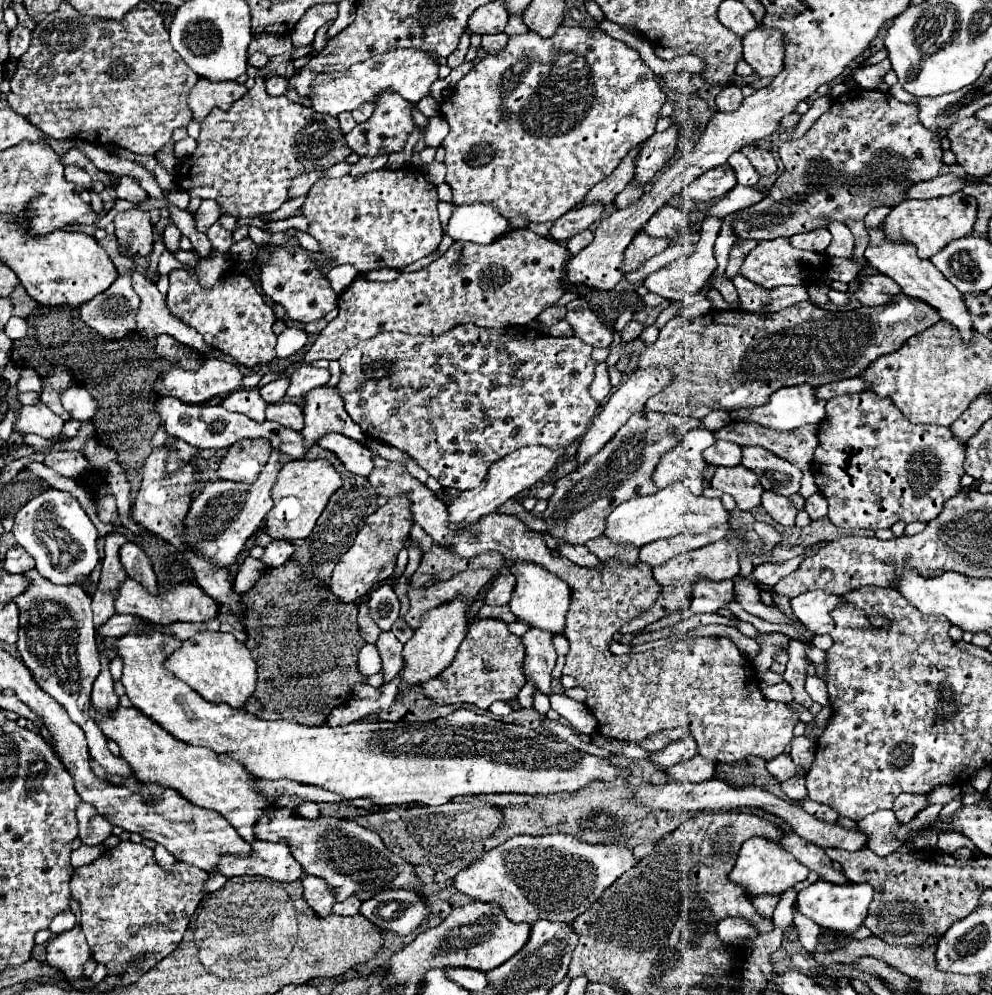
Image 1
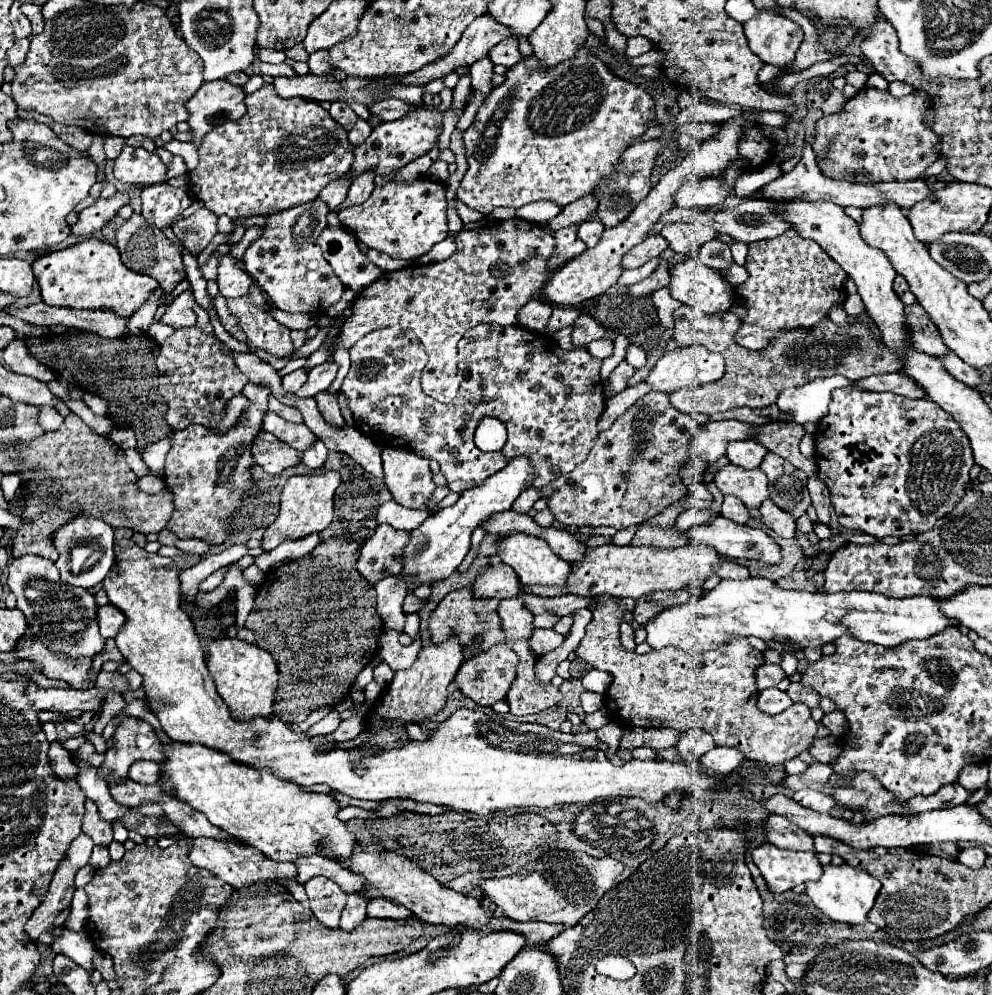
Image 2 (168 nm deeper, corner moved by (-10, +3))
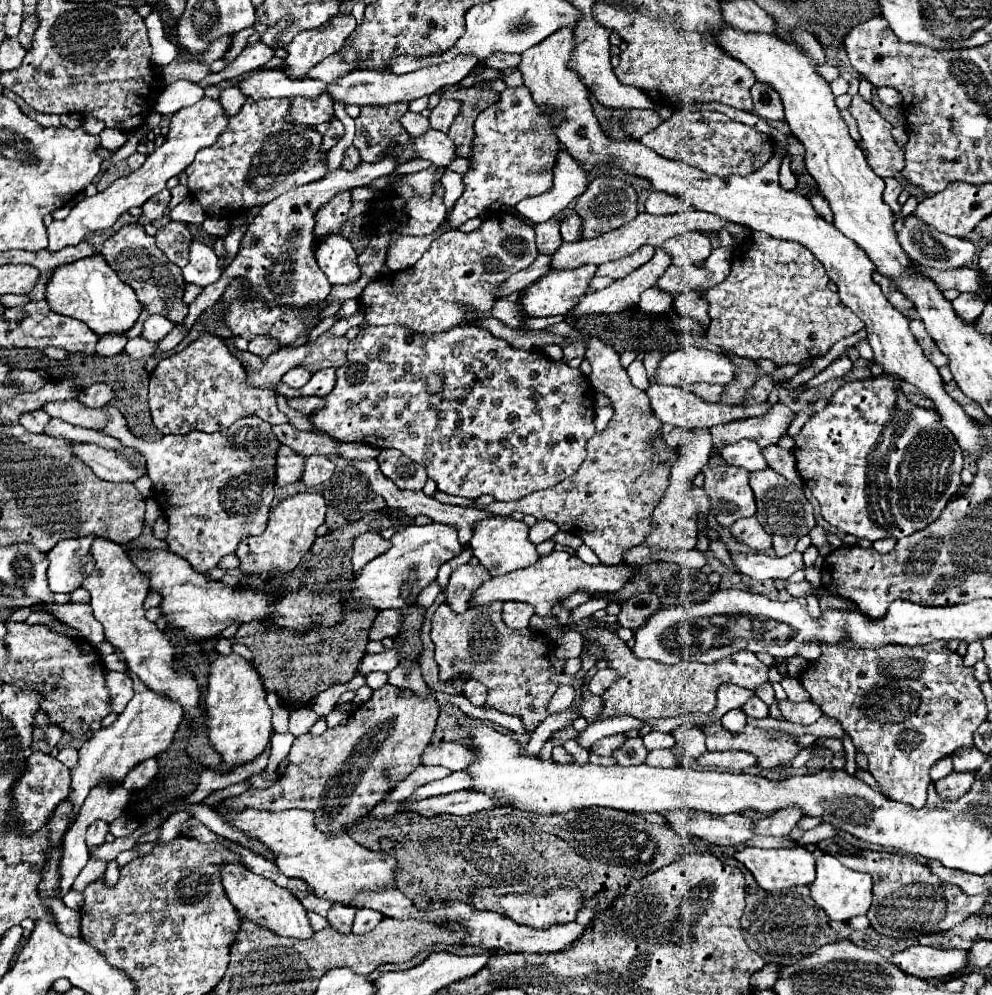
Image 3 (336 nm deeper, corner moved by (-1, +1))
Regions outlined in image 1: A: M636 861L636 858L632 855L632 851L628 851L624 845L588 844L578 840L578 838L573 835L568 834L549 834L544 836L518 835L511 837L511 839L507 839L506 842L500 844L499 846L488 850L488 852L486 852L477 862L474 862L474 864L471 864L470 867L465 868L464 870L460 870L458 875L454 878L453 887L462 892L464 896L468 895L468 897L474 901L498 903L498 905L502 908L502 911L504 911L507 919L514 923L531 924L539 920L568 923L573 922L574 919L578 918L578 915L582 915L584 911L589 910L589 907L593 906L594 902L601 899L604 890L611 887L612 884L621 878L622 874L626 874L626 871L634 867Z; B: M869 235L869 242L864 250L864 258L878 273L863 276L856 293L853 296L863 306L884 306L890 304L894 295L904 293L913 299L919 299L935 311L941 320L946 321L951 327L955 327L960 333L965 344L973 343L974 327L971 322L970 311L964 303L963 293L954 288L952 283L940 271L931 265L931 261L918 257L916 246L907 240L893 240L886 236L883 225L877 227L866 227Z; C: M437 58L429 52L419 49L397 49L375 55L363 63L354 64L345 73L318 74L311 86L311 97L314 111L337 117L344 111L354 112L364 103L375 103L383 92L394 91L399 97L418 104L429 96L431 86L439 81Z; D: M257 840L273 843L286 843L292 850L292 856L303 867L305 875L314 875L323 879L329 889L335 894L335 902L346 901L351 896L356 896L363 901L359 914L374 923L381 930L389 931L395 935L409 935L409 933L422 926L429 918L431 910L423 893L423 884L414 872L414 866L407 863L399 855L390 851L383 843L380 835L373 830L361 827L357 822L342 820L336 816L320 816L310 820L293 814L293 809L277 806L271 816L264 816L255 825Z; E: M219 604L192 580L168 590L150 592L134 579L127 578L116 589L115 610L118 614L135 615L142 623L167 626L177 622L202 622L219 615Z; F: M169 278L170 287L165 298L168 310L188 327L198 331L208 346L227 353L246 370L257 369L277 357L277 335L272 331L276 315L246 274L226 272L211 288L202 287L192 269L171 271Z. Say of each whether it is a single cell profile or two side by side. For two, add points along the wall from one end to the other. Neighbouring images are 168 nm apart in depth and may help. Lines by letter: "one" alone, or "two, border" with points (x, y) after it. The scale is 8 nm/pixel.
A: one
B: two, border (878, 272), (889, 276), (900, 287), (901, 291)
C: one
D: two, border (421, 891), (406, 888), (386, 889), (377, 892), (363, 901)
E: one
F: one

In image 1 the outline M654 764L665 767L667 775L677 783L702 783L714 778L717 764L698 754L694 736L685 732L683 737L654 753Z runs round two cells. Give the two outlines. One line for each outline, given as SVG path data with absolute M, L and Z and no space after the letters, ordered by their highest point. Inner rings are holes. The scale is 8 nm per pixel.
M685 732L683 737L667 745L664 750L654 753L654 764L665 767L666 771L674 765L687 761L698 754L694 736Z
M697 754L674 765L666 772L677 783L702 783L714 778L716 767L717 764Z

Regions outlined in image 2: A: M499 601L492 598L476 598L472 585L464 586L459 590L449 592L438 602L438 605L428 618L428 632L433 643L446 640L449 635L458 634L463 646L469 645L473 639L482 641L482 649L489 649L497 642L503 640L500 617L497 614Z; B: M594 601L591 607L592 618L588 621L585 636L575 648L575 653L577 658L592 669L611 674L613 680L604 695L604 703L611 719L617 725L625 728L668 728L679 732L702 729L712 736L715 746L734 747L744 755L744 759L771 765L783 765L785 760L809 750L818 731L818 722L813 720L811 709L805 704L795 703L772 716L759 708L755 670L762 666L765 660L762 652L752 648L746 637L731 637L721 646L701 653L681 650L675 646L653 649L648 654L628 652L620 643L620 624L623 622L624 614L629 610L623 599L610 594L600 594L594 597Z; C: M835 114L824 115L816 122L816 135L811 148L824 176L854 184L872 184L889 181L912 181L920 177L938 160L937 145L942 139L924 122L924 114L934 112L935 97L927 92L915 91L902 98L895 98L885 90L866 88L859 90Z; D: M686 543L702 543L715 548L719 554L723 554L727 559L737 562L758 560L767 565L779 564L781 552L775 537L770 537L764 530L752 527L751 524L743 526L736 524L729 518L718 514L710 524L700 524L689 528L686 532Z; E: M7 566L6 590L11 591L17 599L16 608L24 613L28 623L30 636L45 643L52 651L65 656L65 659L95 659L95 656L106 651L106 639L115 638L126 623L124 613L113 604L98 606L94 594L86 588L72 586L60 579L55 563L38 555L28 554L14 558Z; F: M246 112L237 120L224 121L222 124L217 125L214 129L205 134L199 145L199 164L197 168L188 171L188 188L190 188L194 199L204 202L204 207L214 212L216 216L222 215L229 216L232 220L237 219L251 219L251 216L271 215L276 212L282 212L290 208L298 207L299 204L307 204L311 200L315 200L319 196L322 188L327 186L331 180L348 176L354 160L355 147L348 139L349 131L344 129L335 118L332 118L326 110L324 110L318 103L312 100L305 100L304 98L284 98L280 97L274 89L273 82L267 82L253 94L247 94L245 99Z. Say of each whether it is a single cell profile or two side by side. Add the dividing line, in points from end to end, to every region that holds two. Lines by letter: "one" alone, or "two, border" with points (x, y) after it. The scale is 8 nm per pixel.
A: one
B: one
C: one
D: one
E: two, border (99, 606), (96, 617), (98, 630), (105, 639)
F: one

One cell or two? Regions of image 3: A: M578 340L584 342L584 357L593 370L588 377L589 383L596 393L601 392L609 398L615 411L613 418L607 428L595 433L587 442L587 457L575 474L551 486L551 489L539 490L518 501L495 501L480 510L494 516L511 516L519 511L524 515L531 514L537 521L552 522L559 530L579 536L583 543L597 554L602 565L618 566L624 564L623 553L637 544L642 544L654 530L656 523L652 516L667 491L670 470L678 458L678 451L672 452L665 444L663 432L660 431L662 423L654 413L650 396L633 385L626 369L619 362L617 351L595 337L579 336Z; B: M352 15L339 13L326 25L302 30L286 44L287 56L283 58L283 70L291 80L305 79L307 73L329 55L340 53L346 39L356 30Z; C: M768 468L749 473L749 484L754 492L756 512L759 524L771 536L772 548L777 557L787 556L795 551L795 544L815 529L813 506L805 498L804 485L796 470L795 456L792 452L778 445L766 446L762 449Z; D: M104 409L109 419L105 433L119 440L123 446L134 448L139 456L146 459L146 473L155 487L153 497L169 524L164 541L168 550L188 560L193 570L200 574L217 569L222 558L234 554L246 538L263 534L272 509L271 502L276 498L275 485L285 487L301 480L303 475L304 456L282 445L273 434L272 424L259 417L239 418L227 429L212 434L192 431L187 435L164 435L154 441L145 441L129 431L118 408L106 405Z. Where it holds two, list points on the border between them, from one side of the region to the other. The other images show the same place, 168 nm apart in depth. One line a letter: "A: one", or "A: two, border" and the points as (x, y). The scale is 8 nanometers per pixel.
A: one
B: one
C: two, border (768, 467), (770, 466), (801, 487)
D: two, border (282, 445), (277, 450), (275, 456), (275, 481), (277, 483)

